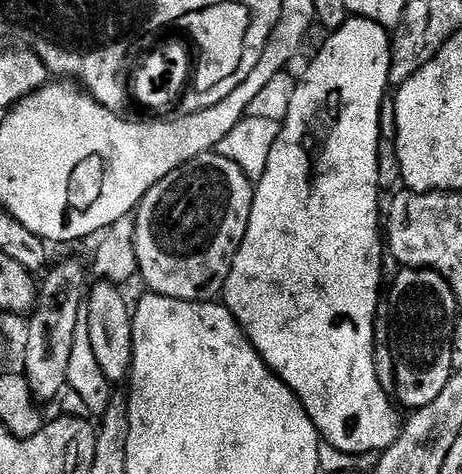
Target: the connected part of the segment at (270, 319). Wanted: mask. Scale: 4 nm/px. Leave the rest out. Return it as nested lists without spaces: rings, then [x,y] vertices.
[[[349,18],[346,19],[345,23],[341,25],[341,27],[336,31],[330,31],[328,35],[325,37],[325,45],[322,46],[321,49],[317,52],[317,57],[314,58],[313,61],[309,64],[309,69],[306,70],[305,73],[302,74],[301,80],[296,81],[293,97],[291,98],[291,106],[287,110],[287,118],[285,120],[280,121],[279,131],[277,133],[277,137],[275,138],[275,142],[271,146],[271,154],[267,154],[267,160],[265,162],[265,167],[260,169],[259,175],[256,177],[258,180],[255,180],[255,187],[253,189],[253,203],[248,205],[247,208],[247,223],[245,224],[245,236],[241,239],[241,245],[237,247],[237,252],[233,256],[233,264],[229,267],[229,276],[225,280],[225,286],[223,289],[223,303],[226,308],[228,308],[229,313],[237,319],[238,326],[241,327],[242,332],[245,333],[246,338],[248,338],[250,344],[252,344],[253,349],[258,352],[258,354],[265,359],[265,364],[268,366],[270,372],[273,373],[274,377],[282,385],[286,384],[287,387],[290,388],[291,391],[297,395],[296,403],[300,405],[303,409],[304,415],[309,417],[309,421],[312,422],[314,428],[317,429],[318,437],[328,447],[334,448],[335,450],[339,450],[340,452],[345,452],[349,456],[354,458],[360,458],[364,452],[374,452],[374,454],[380,454],[385,451],[386,448],[389,448],[393,443],[396,442],[397,434],[399,431],[399,420],[397,422],[397,412],[398,409],[394,407],[391,403],[389,405],[389,400],[385,397],[386,389],[382,387],[379,383],[374,369],[372,367],[366,366],[364,368],[363,365],[357,364],[357,356],[365,356],[365,358],[372,357],[373,349],[375,347],[375,339],[373,340],[373,319],[377,316],[377,295],[382,295],[383,292],[383,284],[381,288],[381,252],[383,256],[383,236],[379,231],[379,216],[377,220],[377,147],[381,144],[381,139],[383,139],[383,133],[381,131],[381,106],[386,103],[387,96],[385,96],[385,88],[388,89],[390,87],[389,83],[389,66],[391,63],[391,36],[382,25],[376,24],[373,20],[367,20],[364,18]]]

